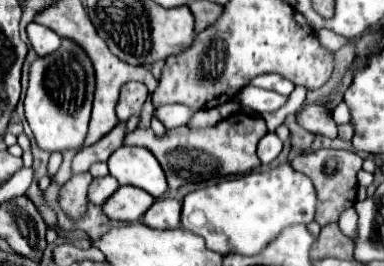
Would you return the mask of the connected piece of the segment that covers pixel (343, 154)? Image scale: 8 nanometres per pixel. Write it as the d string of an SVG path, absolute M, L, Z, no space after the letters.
M321 149L321 151L311 151L311 153L303 153L303 155L297 155L291 165L305 173L315 189L317 189L317 213L315 213L315 221L325 227L329 223L337 223L339 221L339 215L353 207L355 205L355 195L357 195L357 173L363 165L363 159L355 153L349 153L349 151L335 151L335 149Z

